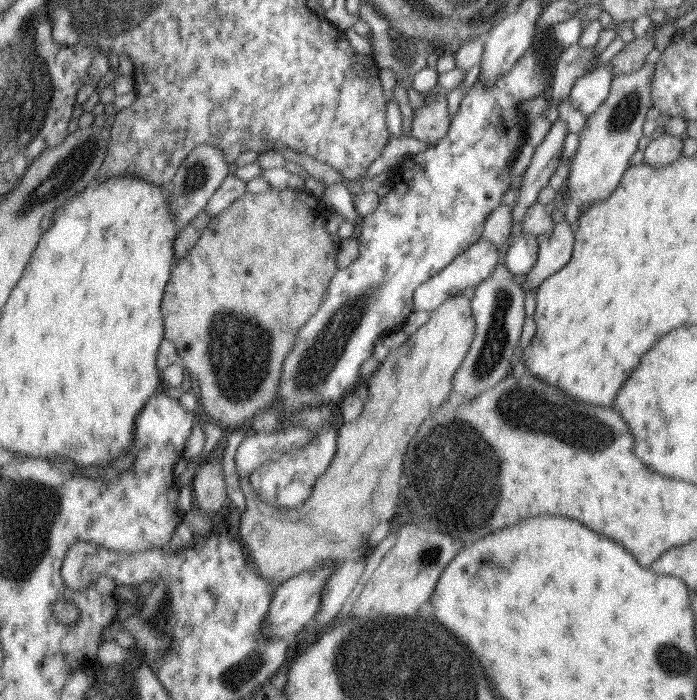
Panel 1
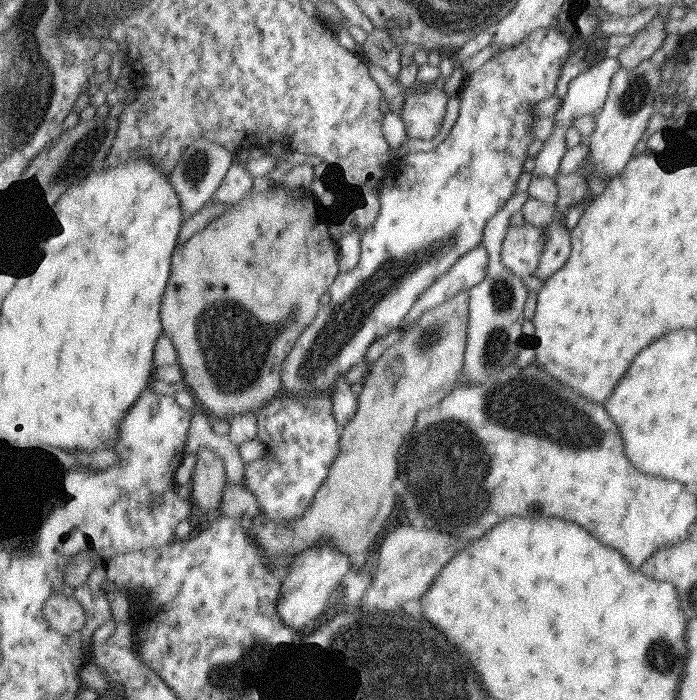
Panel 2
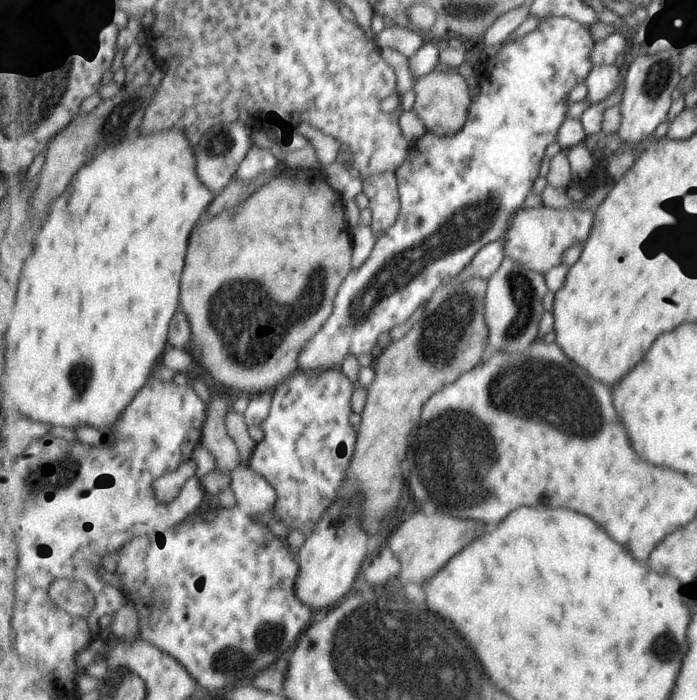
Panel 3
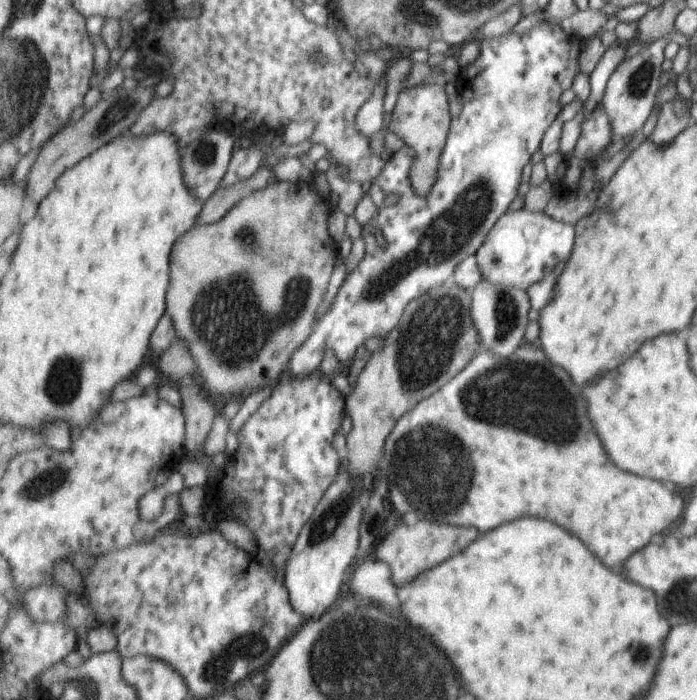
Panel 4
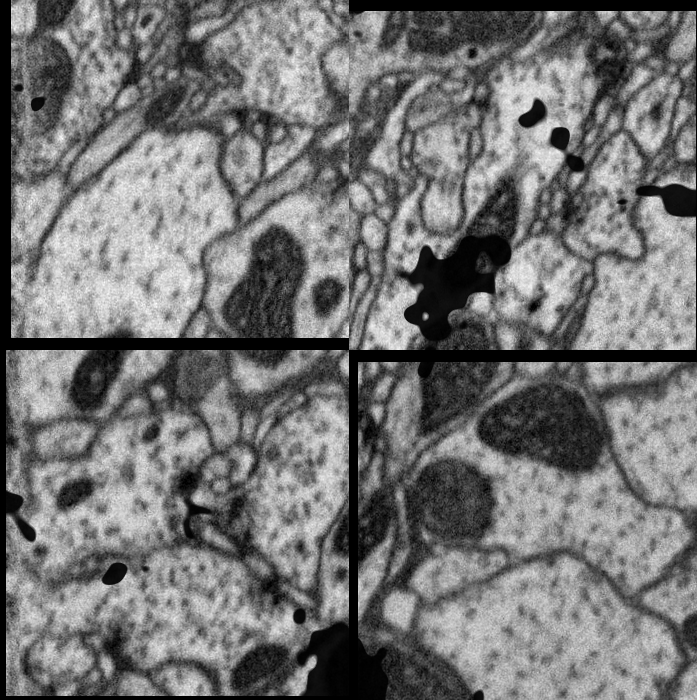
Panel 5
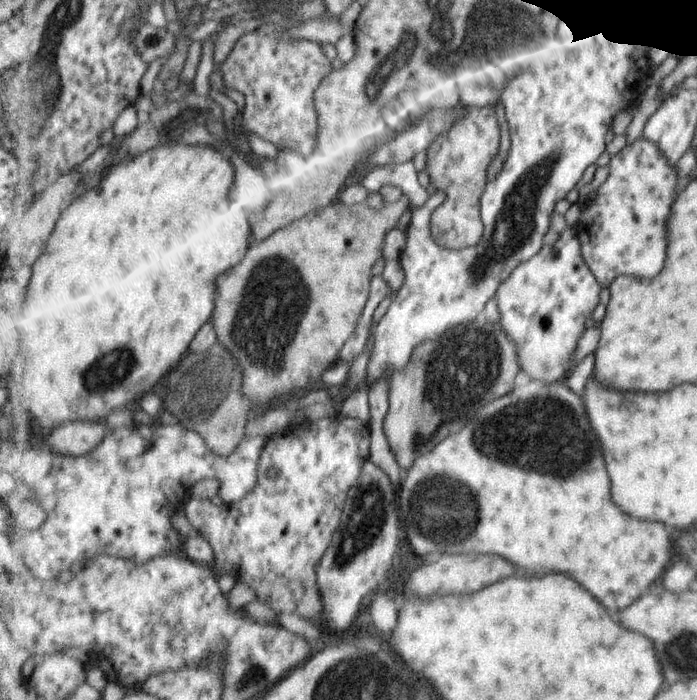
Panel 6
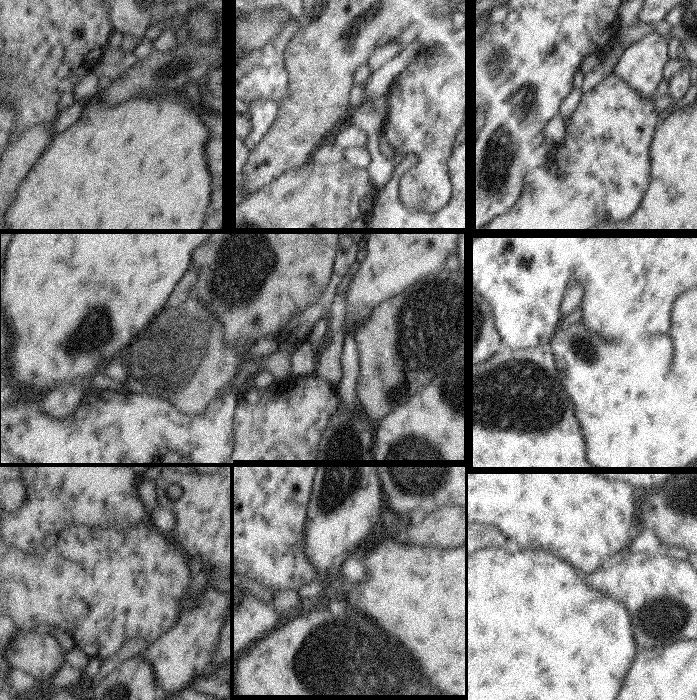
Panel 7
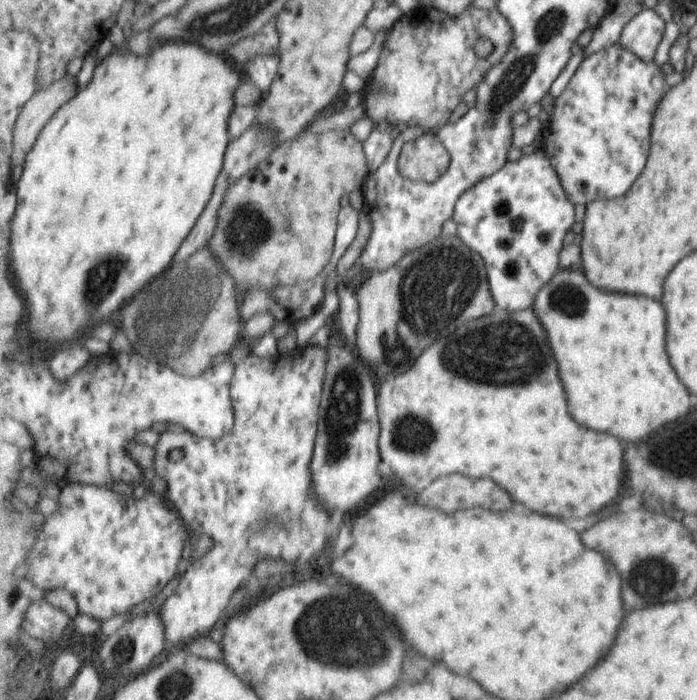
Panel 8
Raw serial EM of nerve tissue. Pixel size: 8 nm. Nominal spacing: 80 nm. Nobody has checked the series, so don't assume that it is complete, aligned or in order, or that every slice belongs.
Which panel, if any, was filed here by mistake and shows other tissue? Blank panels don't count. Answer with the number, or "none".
none

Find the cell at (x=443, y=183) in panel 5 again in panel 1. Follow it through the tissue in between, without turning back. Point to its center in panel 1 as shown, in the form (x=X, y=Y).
(x=431, y=125)

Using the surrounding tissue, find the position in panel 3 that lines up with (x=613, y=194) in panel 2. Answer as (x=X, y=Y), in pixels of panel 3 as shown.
(x=631, y=185)

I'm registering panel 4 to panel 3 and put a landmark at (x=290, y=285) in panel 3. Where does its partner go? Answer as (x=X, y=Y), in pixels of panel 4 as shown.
(x=273, y=298)

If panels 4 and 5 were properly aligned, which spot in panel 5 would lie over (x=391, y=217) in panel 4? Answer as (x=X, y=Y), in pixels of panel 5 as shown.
(x=410, y=247)

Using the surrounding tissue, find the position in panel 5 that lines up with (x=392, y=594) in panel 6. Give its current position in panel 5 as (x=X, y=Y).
(x=399, y=586)

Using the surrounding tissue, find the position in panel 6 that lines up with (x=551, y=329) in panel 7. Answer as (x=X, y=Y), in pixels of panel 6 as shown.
(x=571, y=366)

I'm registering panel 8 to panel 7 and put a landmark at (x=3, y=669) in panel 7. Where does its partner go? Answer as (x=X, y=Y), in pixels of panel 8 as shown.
(x=9, y=633)

